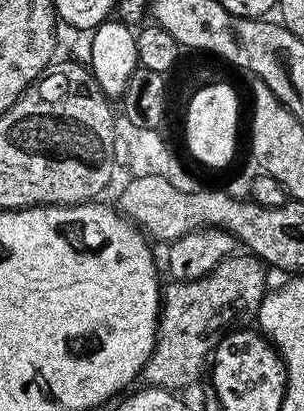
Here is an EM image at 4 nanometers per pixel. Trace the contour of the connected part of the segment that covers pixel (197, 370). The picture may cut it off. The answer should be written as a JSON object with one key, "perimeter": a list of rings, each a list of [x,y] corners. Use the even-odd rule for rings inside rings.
{"perimeter":[[[172,280],[162,288],[157,344],[141,372],[142,378],[145,377],[150,386],[172,391],[181,391],[181,388],[198,379],[215,345],[214,338],[211,339],[210,335],[216,331],[216,324],[225,315],[221,309],[213,309],[213,313],[209,313],[209,309],[201,309],[197,301],[193,301],[193,305],[181,305],[181,309],[169,309],[169,297],[173,297],[177,289],[185,289],[185,281]]]}

